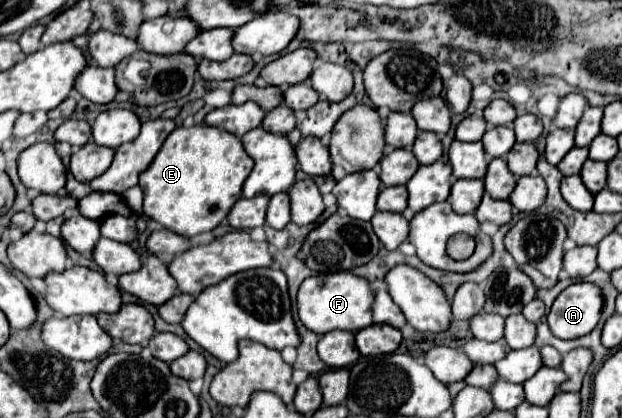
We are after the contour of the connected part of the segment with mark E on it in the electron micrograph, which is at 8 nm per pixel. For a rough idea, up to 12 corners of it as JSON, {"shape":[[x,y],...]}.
{"shape":[[207,124],[175,128],[139,176],[143,212],[187,238],[241,198],[253,158]]}

